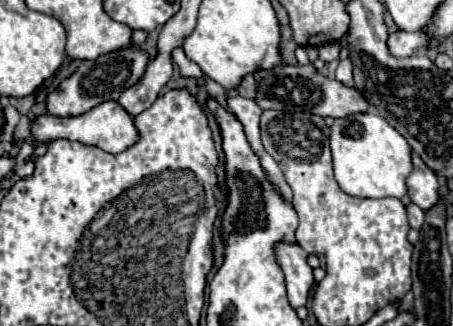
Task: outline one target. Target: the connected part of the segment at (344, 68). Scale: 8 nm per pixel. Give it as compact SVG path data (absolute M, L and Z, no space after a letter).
M350 59L340 61L340 65L338 65L338 69L336 69L336 81L342 83L342 85L346 85L346 87L352 87L352 85L354 85L354 81L352 81L352 63L350 63Z

